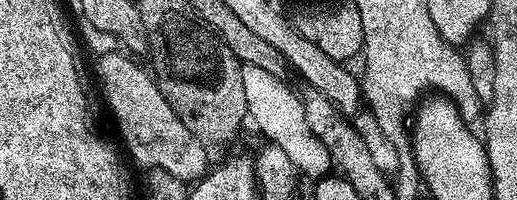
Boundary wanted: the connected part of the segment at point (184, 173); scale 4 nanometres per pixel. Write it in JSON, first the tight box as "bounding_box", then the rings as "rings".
{"bounding_box":[95,52,210,184],"rings":[[[124,52],[101,54],[95,61],[100,90],[116,117],[116,126],[133,160],[148,170],[170,172],[170,176],[178,176],[178,180],[185,184],[203,178],[210,169],[209,151],[204,143],[193,138],[186,124],[178,120],[174,108],[170,108],[166,96],[162,96],[160,87],[156,85],[155,77],[145,67],[144,71],[135,57]]]}

